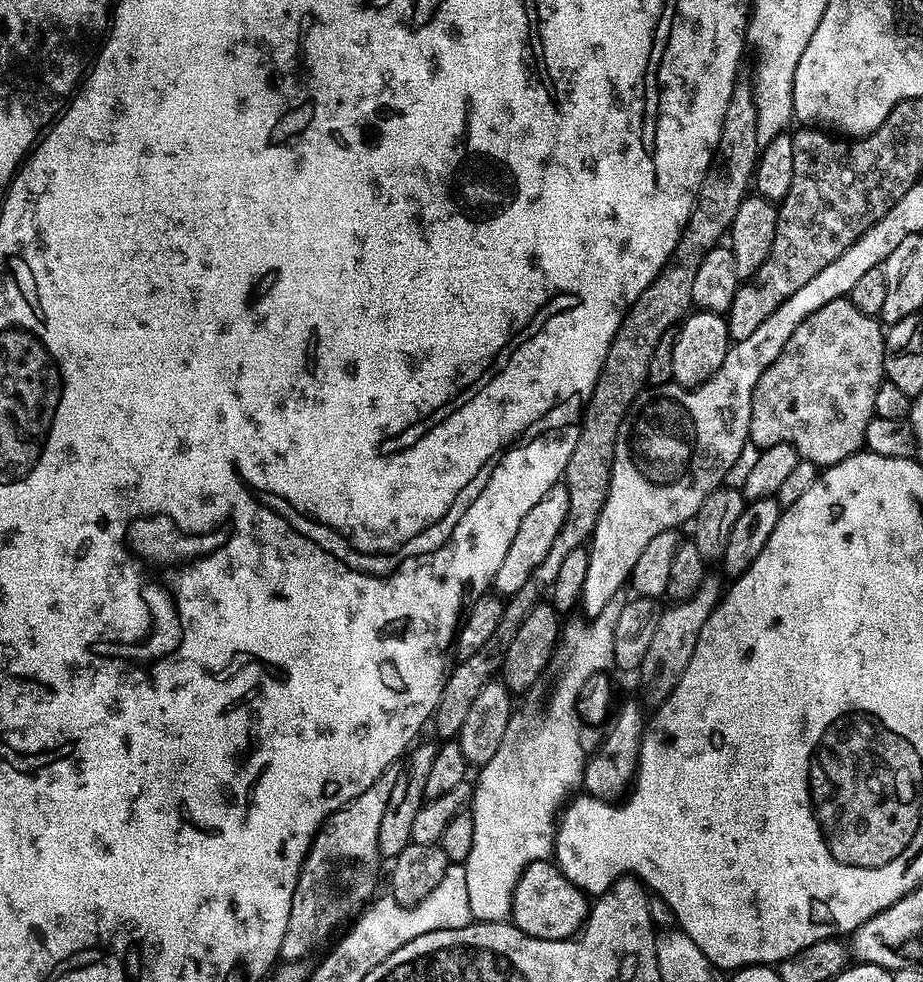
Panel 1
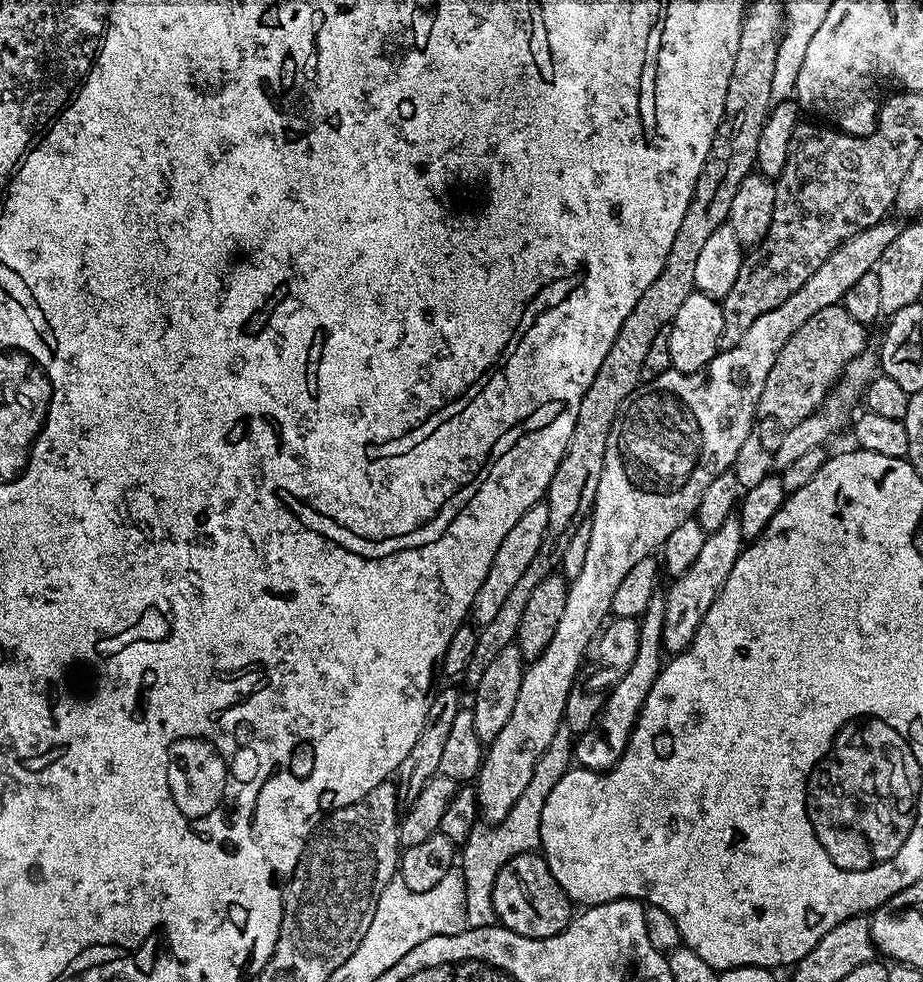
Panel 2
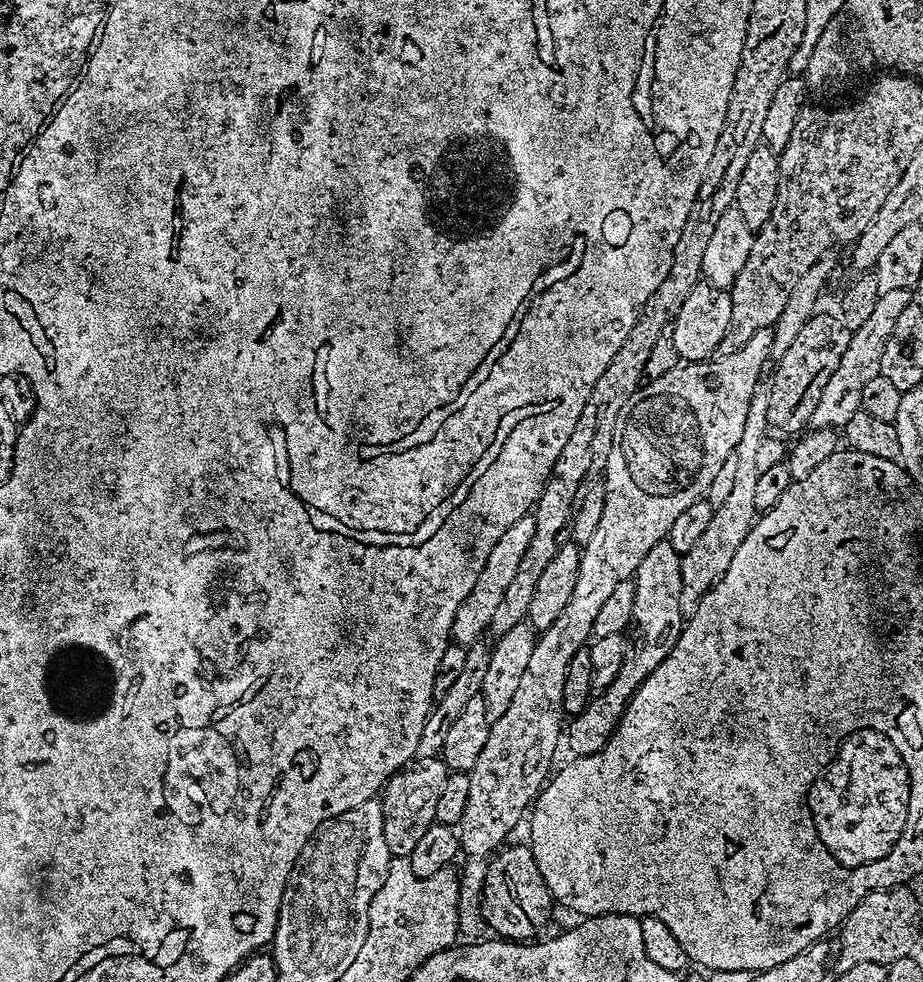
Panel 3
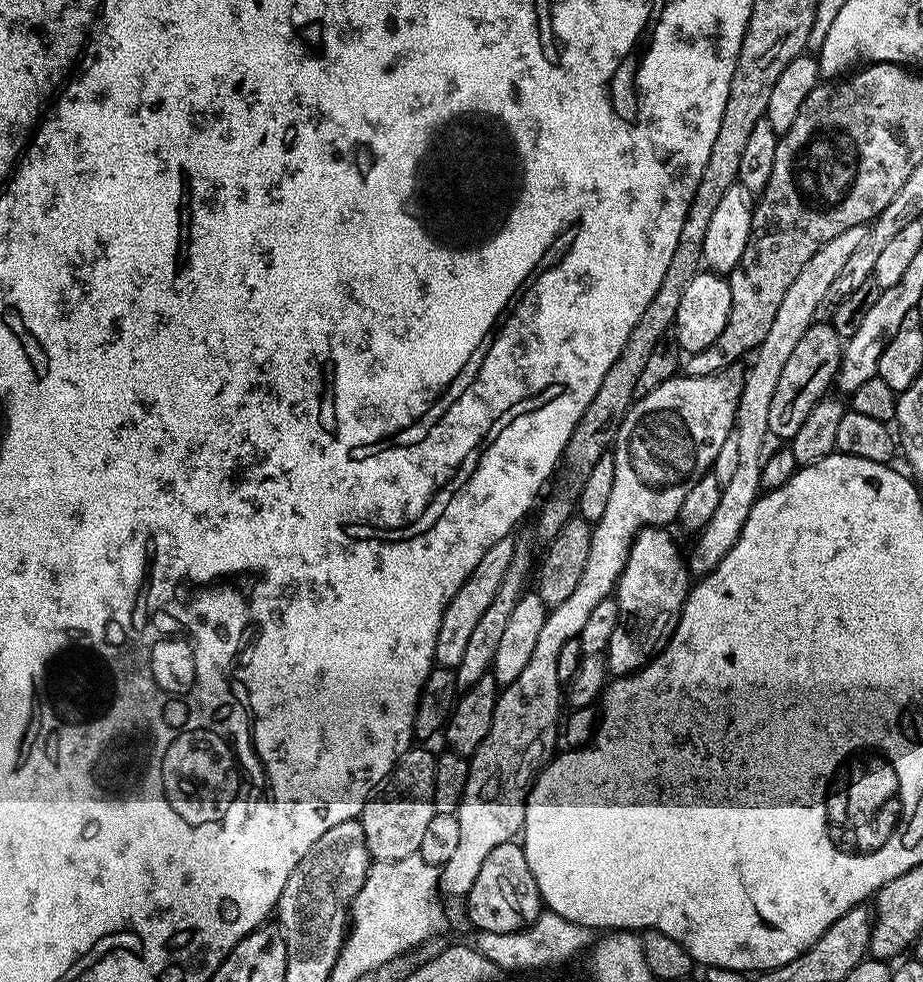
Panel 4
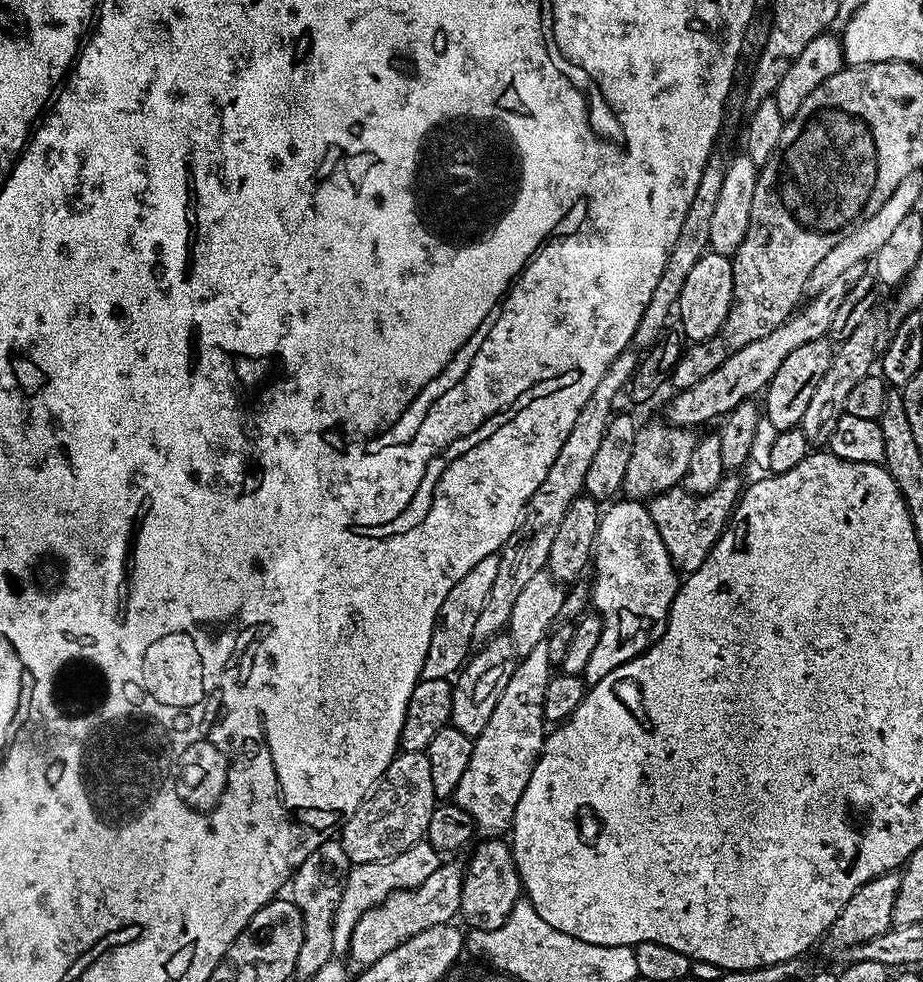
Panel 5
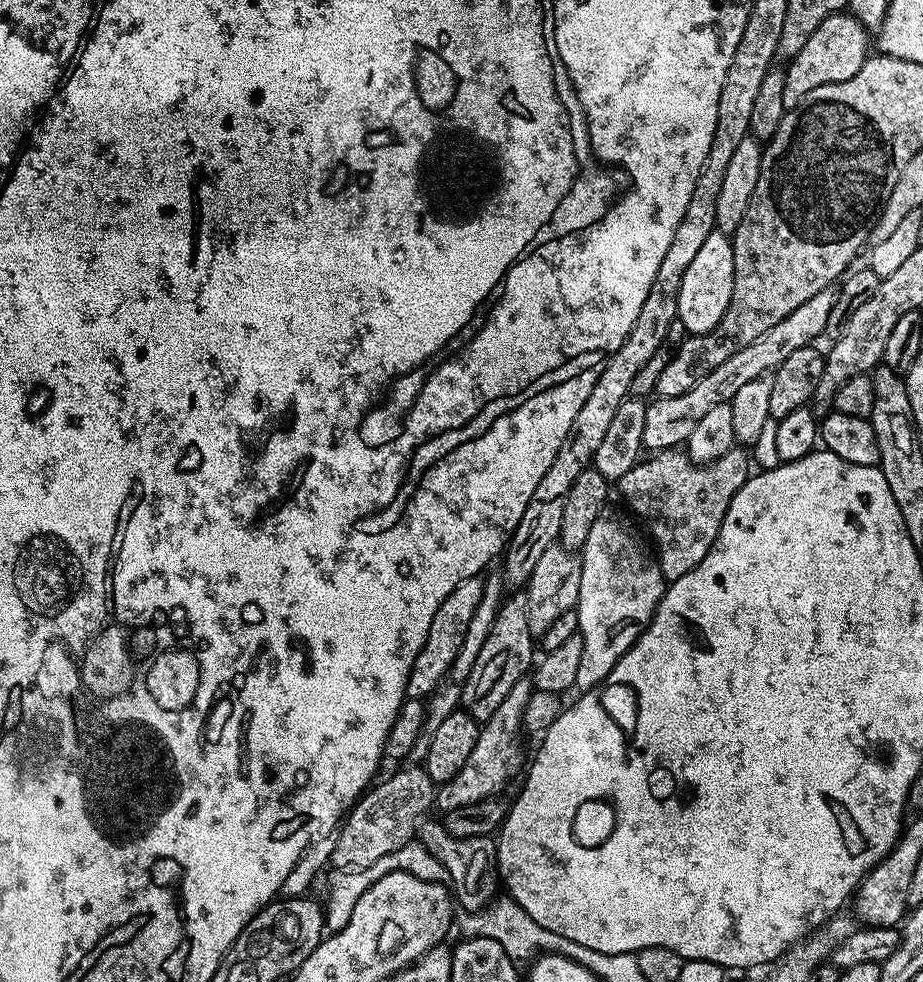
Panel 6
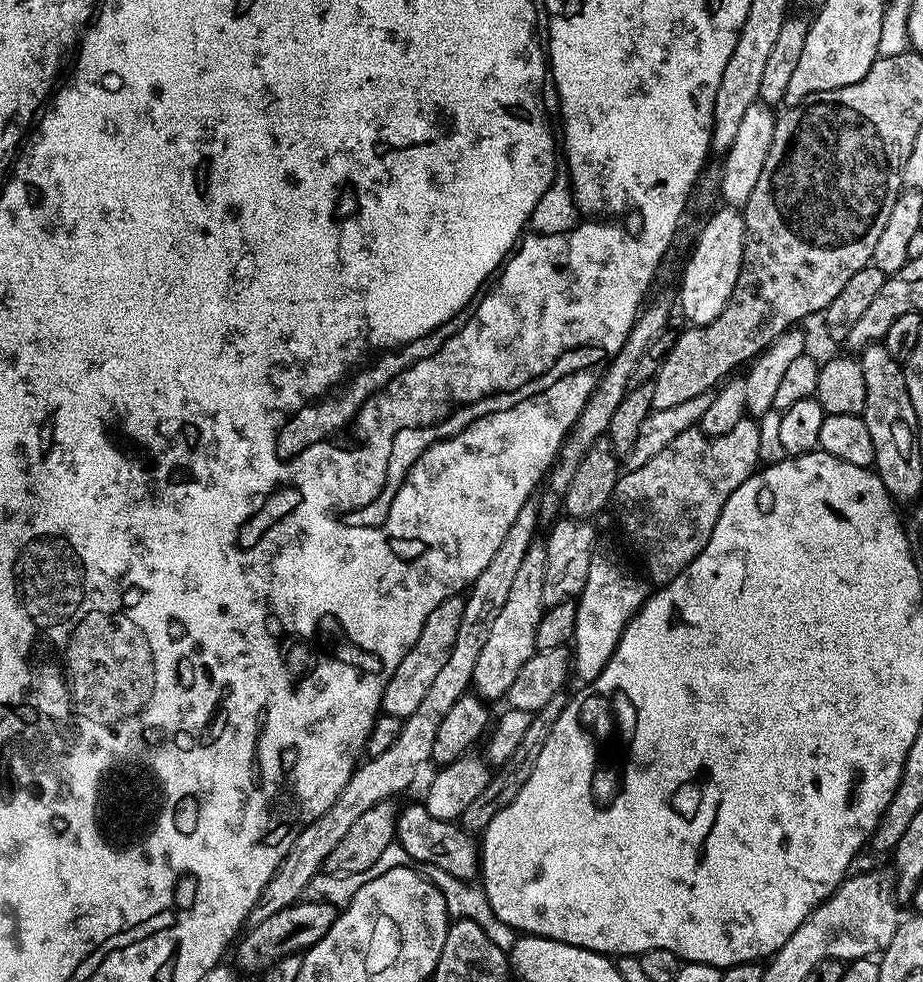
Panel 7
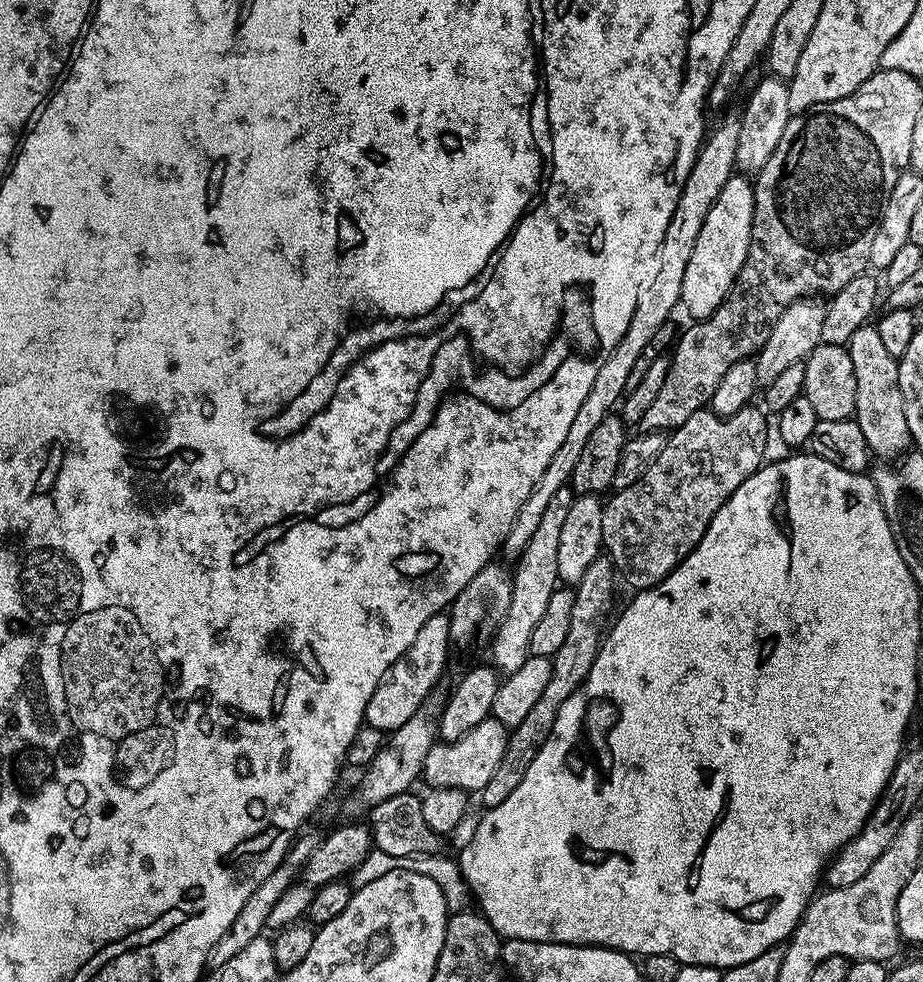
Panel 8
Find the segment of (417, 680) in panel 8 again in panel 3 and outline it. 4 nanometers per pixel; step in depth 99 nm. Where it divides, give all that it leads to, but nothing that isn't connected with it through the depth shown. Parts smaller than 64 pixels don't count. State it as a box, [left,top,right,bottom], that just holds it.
[451,514,534,646]

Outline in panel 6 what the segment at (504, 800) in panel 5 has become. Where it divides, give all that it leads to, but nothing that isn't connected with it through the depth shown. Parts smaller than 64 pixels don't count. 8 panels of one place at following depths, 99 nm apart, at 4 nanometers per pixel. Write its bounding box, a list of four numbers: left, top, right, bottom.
[434,679,534,809]

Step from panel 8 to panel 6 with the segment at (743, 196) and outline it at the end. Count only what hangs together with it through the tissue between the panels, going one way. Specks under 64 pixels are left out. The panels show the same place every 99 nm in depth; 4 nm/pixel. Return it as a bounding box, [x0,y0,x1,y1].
[678,230,734,336]

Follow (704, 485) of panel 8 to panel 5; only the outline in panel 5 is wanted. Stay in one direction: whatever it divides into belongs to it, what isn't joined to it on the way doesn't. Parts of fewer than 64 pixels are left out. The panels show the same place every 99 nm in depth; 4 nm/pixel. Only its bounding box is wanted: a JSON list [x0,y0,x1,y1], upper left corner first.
[647,474,742,574]

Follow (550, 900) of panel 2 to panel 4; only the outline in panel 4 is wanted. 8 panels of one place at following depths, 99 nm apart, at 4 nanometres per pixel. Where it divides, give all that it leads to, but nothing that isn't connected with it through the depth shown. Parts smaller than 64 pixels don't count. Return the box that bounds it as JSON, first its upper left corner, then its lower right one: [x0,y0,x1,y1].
[466,840,542,936]

